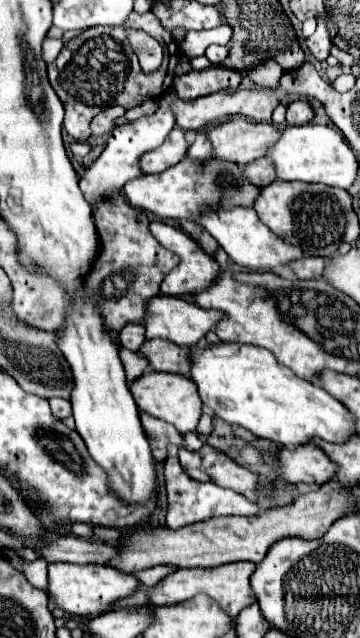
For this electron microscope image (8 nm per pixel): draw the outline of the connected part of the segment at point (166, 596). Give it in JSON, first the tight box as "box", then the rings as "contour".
{"box":[150,561,256,619],"contour":[[[238,561],[238,563],[226,563],[220,567],[210,567],[210,569],[178,569],[176,573],[164,577],[156,587],[152,587],[150,593],[150,603],[152,605],[174,605],[178,601],[188,601],[198,593],[206,593],[212,597],[222,609],[234,619],[244,607],[256,603],[254,591],[250,587],[250,575],[254,573],[256,565],[250,561]]]}

